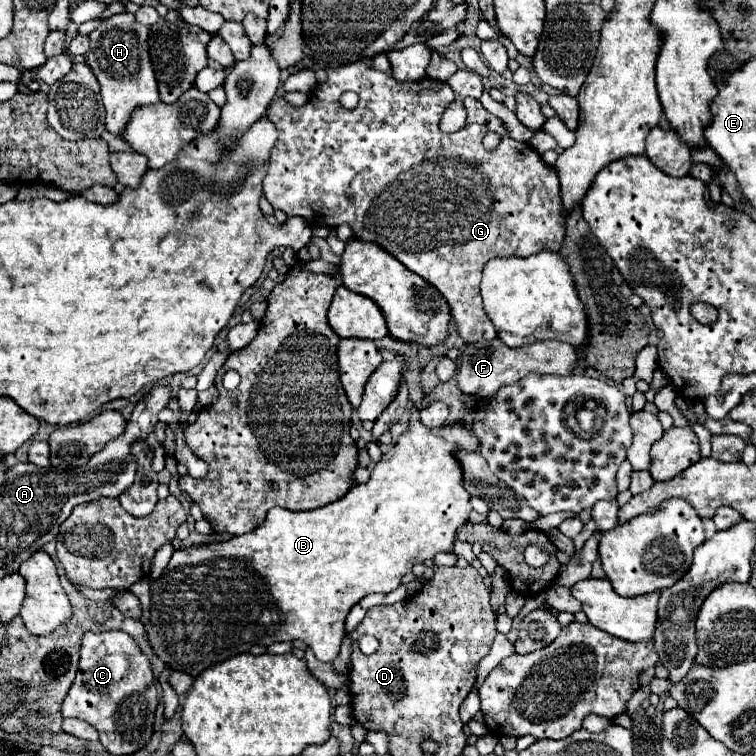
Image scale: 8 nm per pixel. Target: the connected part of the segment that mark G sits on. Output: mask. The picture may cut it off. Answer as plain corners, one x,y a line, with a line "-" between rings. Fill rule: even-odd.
362,59
362,63
350,63
348,67
328,69
328,81
320,83
314,89
312,97
308,99
308,103
304,107
292,107
282,97
274,99
272,105
268,107
266,117
276,125
278,141
276,141
274,149
270,151
268,173
264,177
264,195
272,203
274,209
282,209
286,215
300,215
310,225
338,227
342,223
348,223
352,227
356,239
378,243
382,249
386,249
390,255
394,255
400,263
404,263
410,271
418,273
432,287
436,287
444,295
444,299
446,299
446,295
450,295
450,299
446,299
446,301
450,305
450,315
452,315
452,321
454,321
460,337
466,343
476,343
476,341
482,341
482,339
494,339
496,337
496,329
494,329
492,321
488,319
488,315
484,313
482,297
480,297
480,279
482,279
482,267
486,265
486,261
490,261
494,257
530,257
530,255
540,253
540,251
558,251
562,247
566,229
564,229
564,221
562,221
562,215
560,215
562,199
560,199
560,185
558,185
556,171
542,161
540,153
534,151
534,147
530,143
514,141
508,135
506,125
498,117
488,113
480,105
478,99
466,99
464,101
464,109
466,109
468,117
466,117
466,125
460,131
442,133
440,131
440,117
442,117
442,113
448,109
448,105
452,101
454,101
454,93
450,91
448,83
434,81
434,79
422,79
422,81
416,81
416,83
398,83
390,75
370,69
370,59
-
344,91
358,93
360,101
358,101
356,109
344,109
340,105
340,95
-
488,131
494,131
494,133
500,135
500,145
494,151
486,151
482,147
482,137

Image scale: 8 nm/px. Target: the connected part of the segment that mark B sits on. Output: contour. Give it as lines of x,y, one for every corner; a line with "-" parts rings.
412,407
412,417
410,417
410,425
408,429
398,437
398,441
394,443
394,449
386,451
382,455
382,459
374,465
370,481
364,485
354,485
346,497
328,503
326,507
320,509
312,509
312,511
288,511
288,509
270,509
266,515
266,521
254,529
252,533
244,533
238,537
232,537
228,541
222,543
212,543
212,545
198,545
198,547
188,547
188,549
176,549
166,571
152,583
152,607
150,607
150,625
146,625
146,633
150,639
150,645
154,647
156,655
174,671
184,671
192,677
198,677
204,669
222,663
234,655
246,653
250,651
252,645
272,645
276,641
294,641
300,639
304,641
308,647
312,647
312,651
316,653
316,657
324,663
332,663
338,653
340,653
340,645
344,639
344,621
348,611
364,597
370,593
388,593
394,591
402,577
406,573
412,571
412,567
416,563
424,563
426,559
432,559
436,553
452,553
454,541
456,541
456,531
458,527
462,527
468,521
468,515
472,511
470,505
470,493
464,489
464,481
462,481
462,465
458,461
458,457
454,455
454,451
462,447
462,449
472,449
478,451
480,441
474,435
472,427
466,427
462,421
456,421
452,425
446,427
438,427
438,429
428,429
420,423
418,417
418,409

